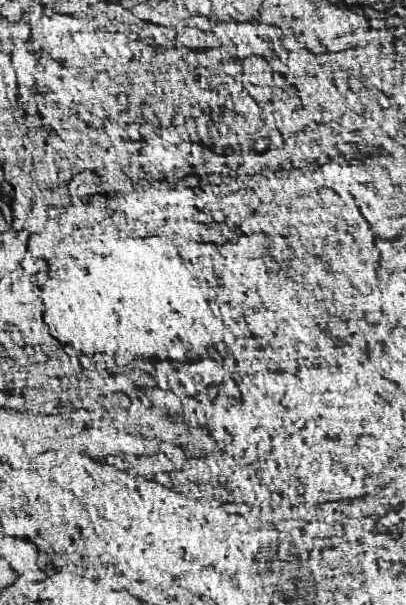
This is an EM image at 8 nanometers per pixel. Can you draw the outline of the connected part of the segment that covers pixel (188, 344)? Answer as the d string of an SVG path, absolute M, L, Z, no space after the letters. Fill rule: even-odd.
M76 229L72 233L72 237L68 237L64 241L64 245L54 253L50 265L50 279L42 285L40 289L40 299L44 305L44 323L50 331L50 335L56 341L68 343L74 349L82 351L82 353L96 353L96 351L104 351L110 355L146 355L146 357L160 357L160 359L200 359L206 355L206 351L214 345L218 345L224 341L224 325L222 321L212 313L210 303L208 303L208 293L194 281L186 261L180 257L180 247L166 237L146 237L146 239L132 239L128 235L106 235L106 233L88 233L86 229Z

